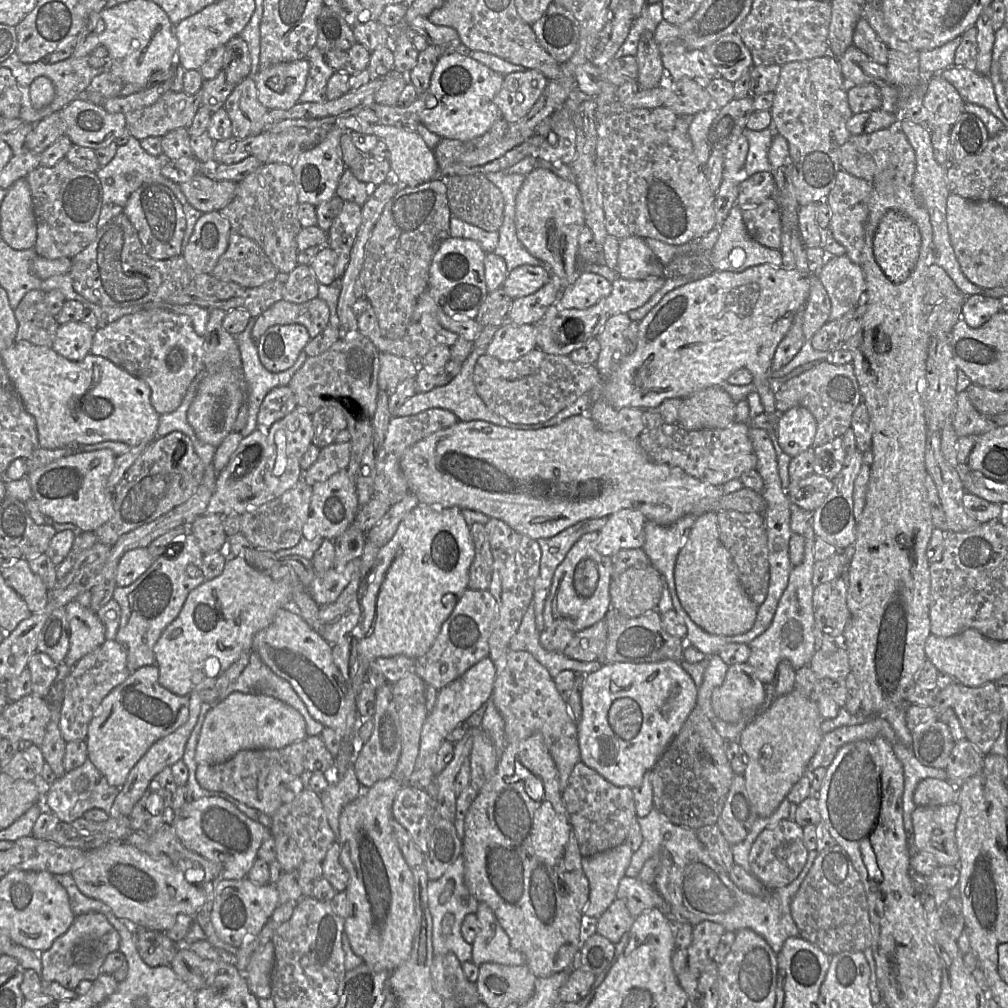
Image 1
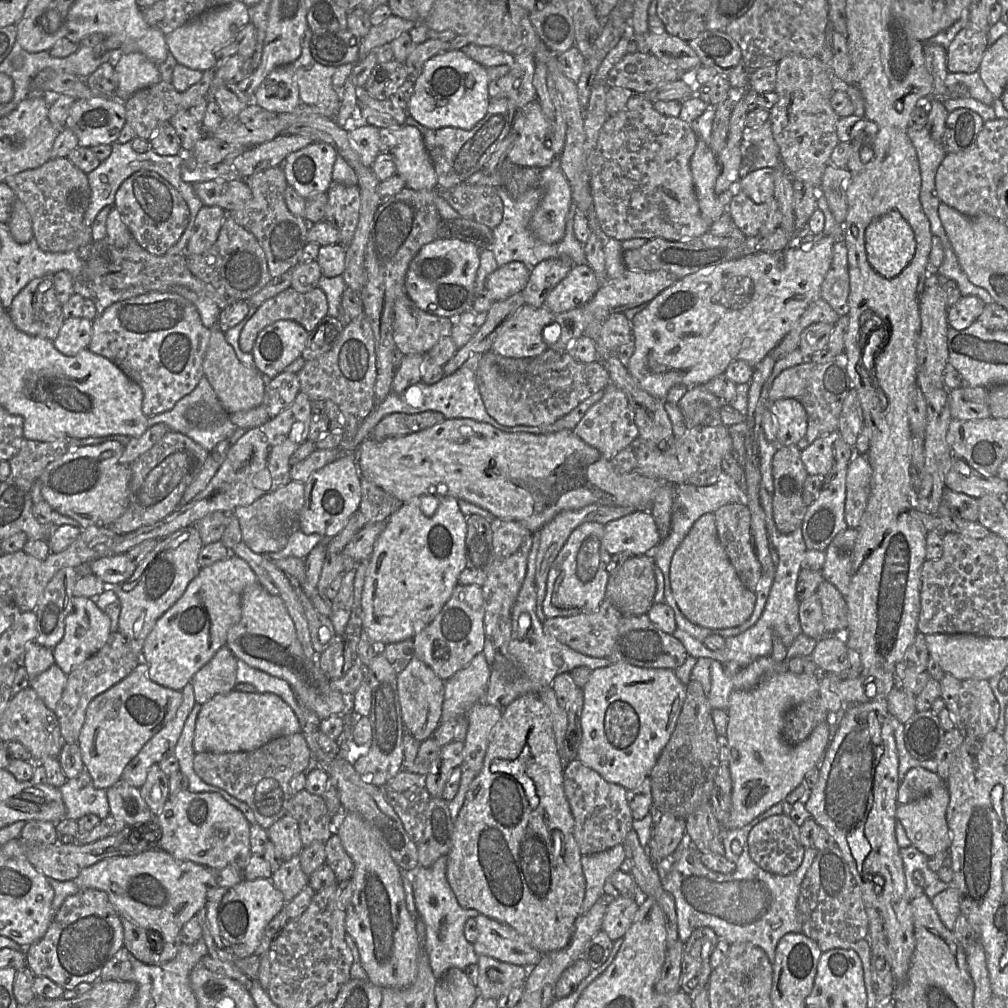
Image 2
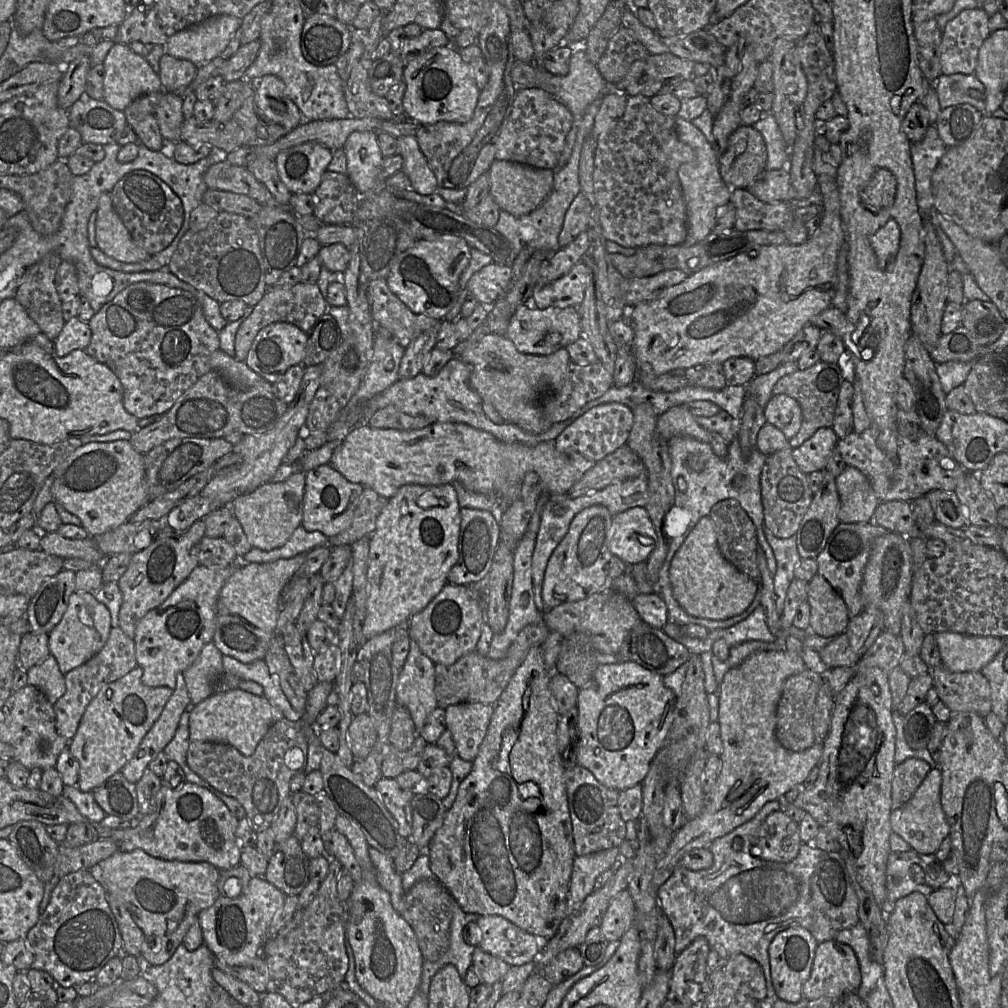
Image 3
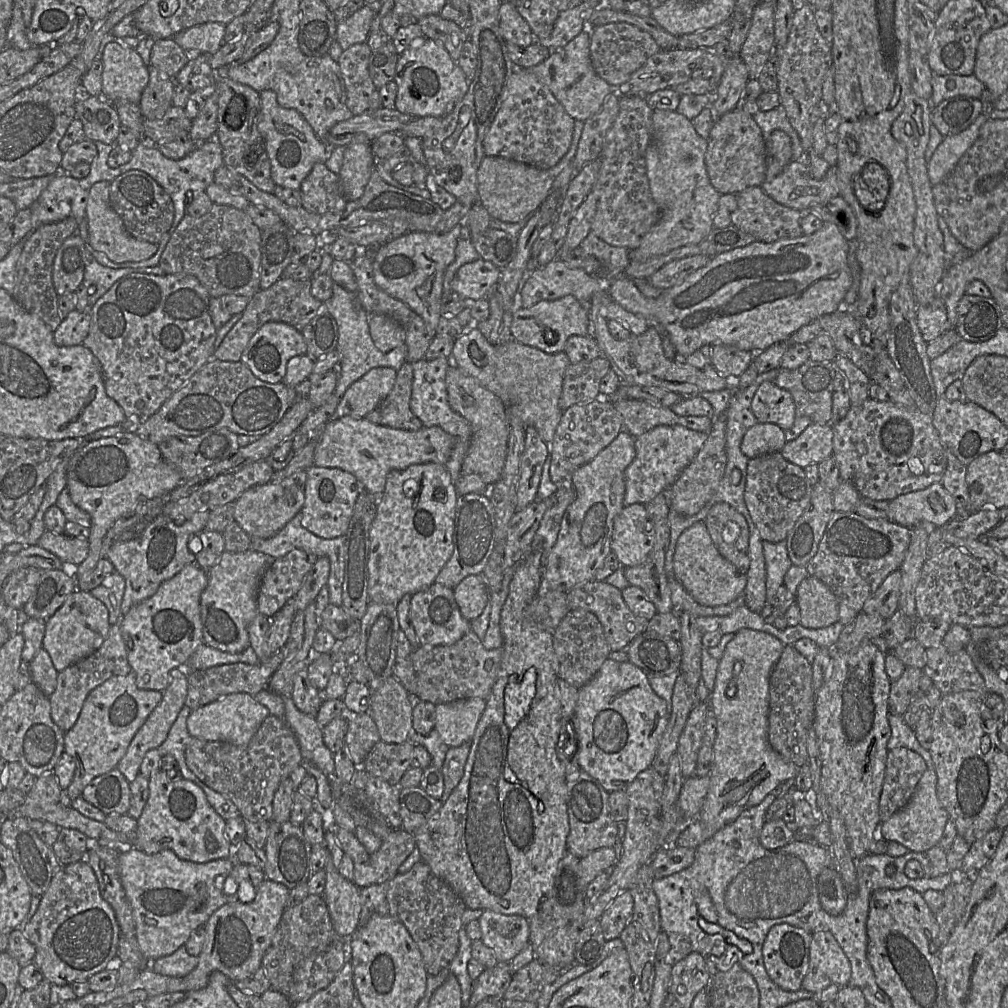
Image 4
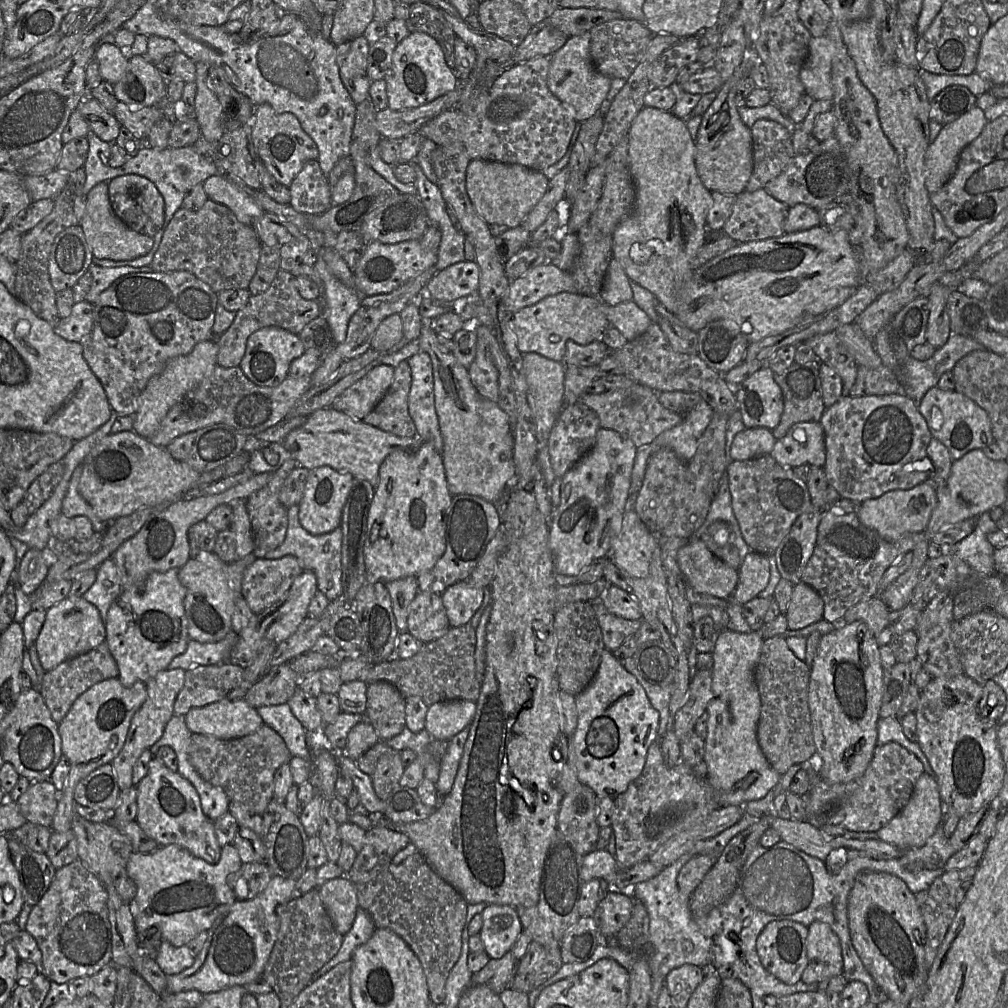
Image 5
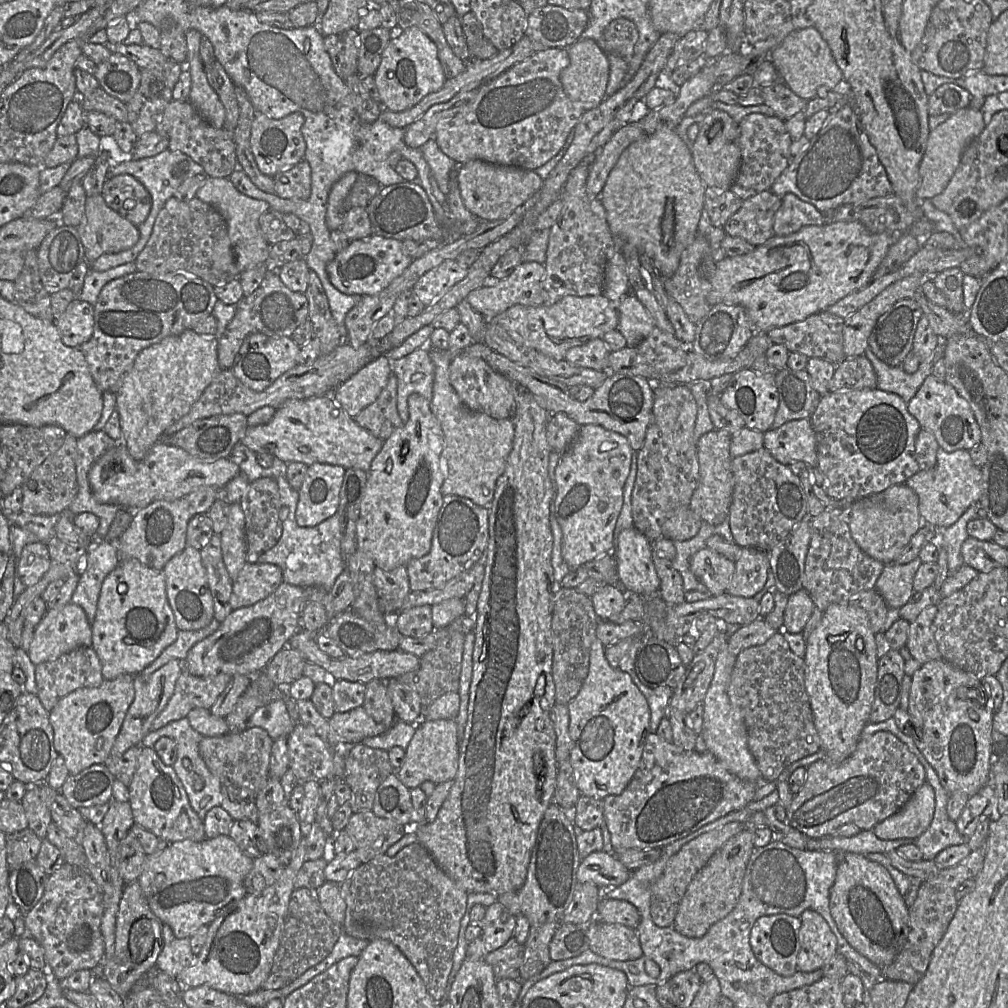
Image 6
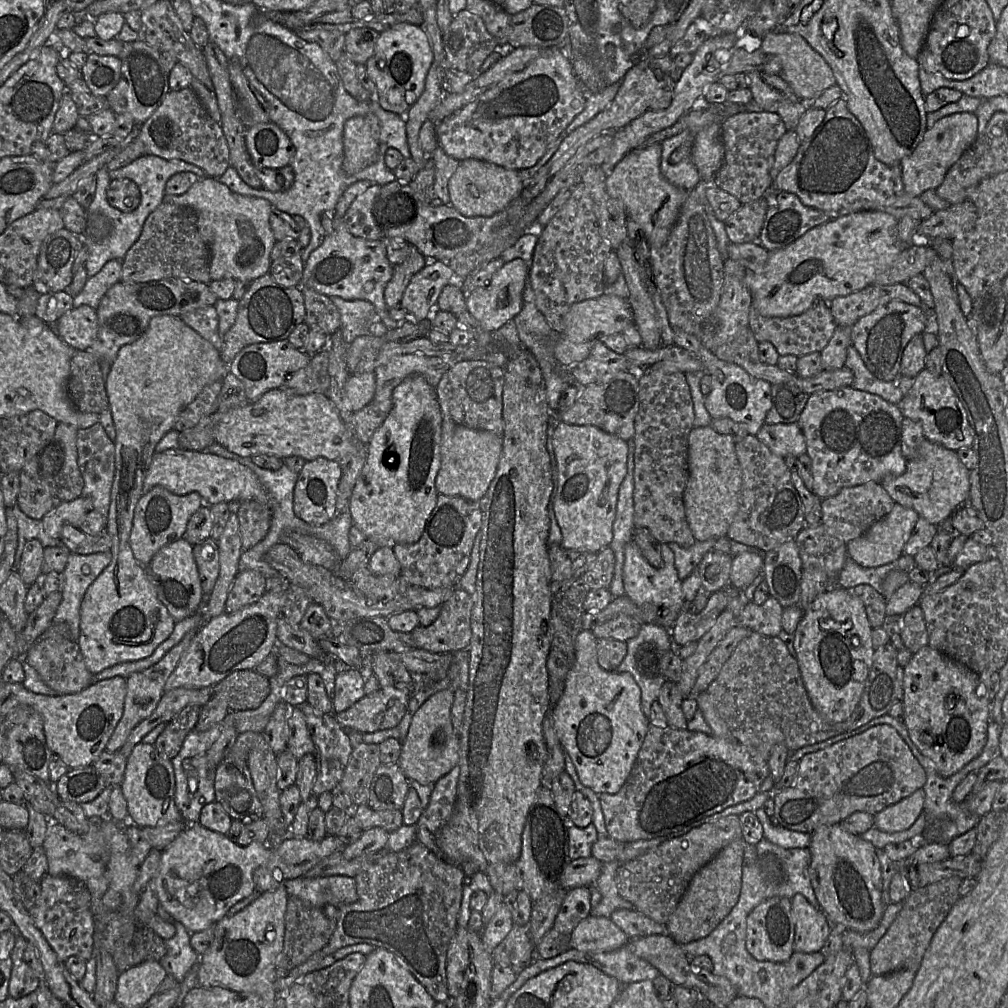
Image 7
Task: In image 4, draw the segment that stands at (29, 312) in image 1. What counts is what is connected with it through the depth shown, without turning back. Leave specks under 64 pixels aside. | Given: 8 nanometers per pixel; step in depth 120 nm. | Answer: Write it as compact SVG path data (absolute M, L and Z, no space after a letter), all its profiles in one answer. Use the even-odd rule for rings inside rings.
M67 217L58 222L43 224L25 238L23 249L16 264L16 282L13 298L28 312L38 316L53 332L62 319L58 311L58 297L53 285L52 271L55 255L62 243L77 233L78 222Z

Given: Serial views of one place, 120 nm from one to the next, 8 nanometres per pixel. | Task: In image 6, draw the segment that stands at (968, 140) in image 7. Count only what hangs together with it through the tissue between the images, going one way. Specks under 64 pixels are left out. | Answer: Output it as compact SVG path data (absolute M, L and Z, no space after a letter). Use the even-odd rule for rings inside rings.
M968 107L958 110L930 131L919 165L920 181L915 193L918 200L931 199L946 188L960 163L963 151L973 139L982 133L985 127L981 110Z

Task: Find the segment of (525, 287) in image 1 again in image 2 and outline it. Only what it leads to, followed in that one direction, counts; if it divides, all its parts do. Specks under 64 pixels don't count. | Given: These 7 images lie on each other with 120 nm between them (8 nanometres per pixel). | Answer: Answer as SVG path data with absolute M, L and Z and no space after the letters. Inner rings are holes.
M519 261L500 266L488 276L486 289L495 301L505 300L523 291L533 267Z

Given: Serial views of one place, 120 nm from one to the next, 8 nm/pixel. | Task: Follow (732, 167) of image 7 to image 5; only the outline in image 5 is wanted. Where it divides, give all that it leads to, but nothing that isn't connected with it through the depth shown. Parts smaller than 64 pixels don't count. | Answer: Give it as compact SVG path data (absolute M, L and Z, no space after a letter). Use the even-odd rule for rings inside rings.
M759 119L750 127L752 135L753 170L745 191L763 189L779 176L796 155L792 136L780 123Z

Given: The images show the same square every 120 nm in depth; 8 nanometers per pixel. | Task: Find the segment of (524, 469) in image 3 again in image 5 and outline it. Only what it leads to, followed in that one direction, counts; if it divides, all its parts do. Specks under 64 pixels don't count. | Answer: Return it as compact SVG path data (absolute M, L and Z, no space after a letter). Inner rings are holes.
M330 407L319 409L310 414L305 423L289 432L281 444L290 453L291 458L296 460L298 466L307 468L309 471L317 467L329 466L338 472L350 473L353 478L364 479L375 489L379 484L380 465L389 454L396 450L417 451L423 442L418 434L409 438L398 437L363 421L354 420L347 414Z

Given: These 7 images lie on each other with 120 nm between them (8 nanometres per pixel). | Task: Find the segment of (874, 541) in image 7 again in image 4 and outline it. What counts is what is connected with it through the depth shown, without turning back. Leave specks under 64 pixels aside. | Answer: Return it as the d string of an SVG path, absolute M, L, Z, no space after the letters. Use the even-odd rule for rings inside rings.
M933 483L925 489L897 496L889 501L887 519L907 528L922 522L937 527L945 526L958 515L954 497L941 483Z

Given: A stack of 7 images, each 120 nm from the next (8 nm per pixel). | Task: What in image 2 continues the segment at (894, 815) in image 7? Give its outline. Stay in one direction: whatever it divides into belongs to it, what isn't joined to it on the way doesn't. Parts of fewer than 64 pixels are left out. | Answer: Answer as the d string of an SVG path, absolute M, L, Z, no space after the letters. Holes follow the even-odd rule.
M946 782L931 790L927 795L910 803L898 805L896 818L904 827L911 846L918 849L928 857L939 852L948 852L951 845L951 833L946 819L946 811L949 804L949 792Z

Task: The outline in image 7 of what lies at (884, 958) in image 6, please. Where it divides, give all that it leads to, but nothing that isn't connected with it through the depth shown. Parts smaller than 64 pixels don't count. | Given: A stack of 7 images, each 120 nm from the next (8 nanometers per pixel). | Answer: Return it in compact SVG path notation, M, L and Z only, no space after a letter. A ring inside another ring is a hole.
M840 824L821 825L810 835L808 876L822 911L836 927L842 930L865 933L875 929L886 906L882 898L881 866L876 856L876 848L859 835L844 830Z

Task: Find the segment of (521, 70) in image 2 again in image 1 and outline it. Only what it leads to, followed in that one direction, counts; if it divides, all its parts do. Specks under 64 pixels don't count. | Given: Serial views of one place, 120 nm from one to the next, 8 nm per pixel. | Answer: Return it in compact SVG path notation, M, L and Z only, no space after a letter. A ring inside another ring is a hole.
M535 69L504 76L502 87L494 99L502 117L510 124L523 118L539 99L548 82L548 79Z

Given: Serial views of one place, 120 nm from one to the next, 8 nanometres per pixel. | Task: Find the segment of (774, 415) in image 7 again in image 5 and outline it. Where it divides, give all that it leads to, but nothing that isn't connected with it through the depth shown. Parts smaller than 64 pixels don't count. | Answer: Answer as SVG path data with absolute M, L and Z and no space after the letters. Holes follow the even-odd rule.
M794 362L783 372L774 374L784 401L780 422L771 430L776 440L784 437L796 423L820 421L826 407L822 398L819 364Z

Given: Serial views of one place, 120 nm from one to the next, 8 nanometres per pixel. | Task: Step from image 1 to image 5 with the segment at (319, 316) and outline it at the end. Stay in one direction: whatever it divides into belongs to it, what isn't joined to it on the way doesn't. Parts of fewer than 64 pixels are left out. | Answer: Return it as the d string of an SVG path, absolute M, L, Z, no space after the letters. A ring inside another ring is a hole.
M280 269L280 271L278 272L276 278L274 279L274 281L272 282L271 286L263 293L257 294L257 295L251 295L247 304L240 309L238 312L236 312L236 316L235 319L233 321L233 323L231 324L231 326L221 335L214 335L214 336L219 336L217 338L217 345L218 345L218 353L217 353L217 364L221 367L225 367L225 368L231 368L231 367L237 367L239 366L244 353L245 353L245 349L246 349L246 344L247 344L247 340L249 338L249 336L251 334L253 334L254 332L256 332L259 329L265 328L265 327L278 327L284 330L287 330L295 335L298 335L302 329L313 319L317 318L318 316L321 315L321 303L315 300L306 300L304 299L300 294L299 291L296 287L296 279L295 277L291 274L291 272L285 271Z

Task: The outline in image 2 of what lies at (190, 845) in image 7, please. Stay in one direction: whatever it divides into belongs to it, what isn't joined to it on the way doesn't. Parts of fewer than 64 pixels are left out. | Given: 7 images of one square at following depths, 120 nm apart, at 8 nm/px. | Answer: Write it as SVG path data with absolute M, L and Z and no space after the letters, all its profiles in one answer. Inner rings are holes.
M154 849L136 856L106 858L83 869L75 882L80 889L95 889L108 895L121 918L136 926L156 931L163 938L163 950L158 954L157 964L172 961L182 945L180 931L197 912L206 906L208 868L192 861L175 859L169 853Z

